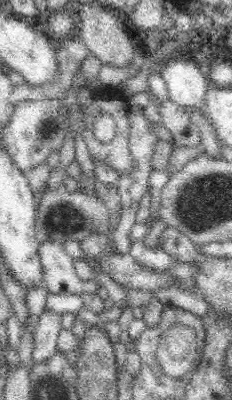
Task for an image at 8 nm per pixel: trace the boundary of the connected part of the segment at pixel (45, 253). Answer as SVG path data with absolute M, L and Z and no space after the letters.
M43 241L38 252L49 294L83 295L83 281L75 273L74 259L65 252L62 242Z

